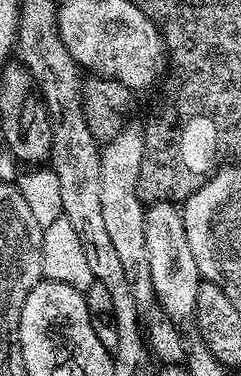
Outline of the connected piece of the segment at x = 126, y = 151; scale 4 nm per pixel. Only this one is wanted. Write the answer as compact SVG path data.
M134 124L123 127L113 141L100 149L101 170L101 213L105 229L113 240L113 248L125 268L127 283L140 308L156 301L153 280L149 276L149 252L145 252L145 205L137 194L137 180L140 173L143 150L143 130Z

